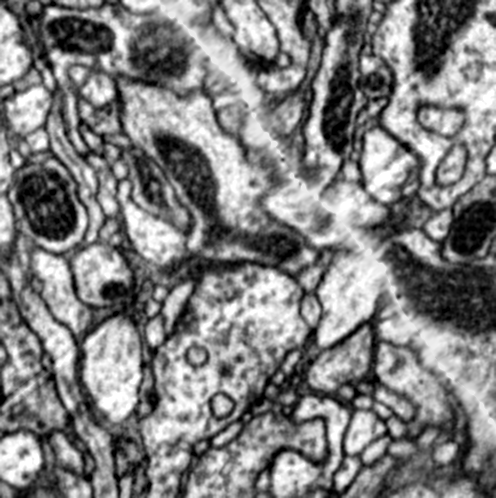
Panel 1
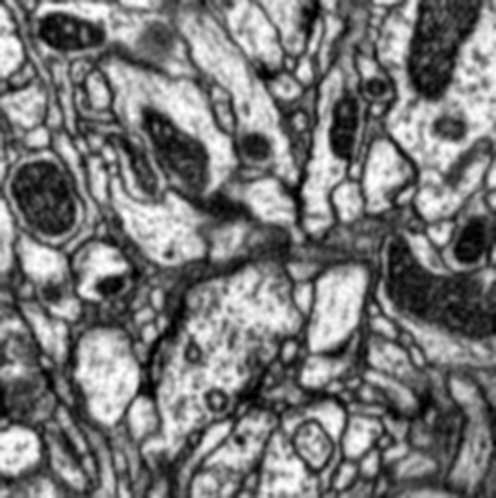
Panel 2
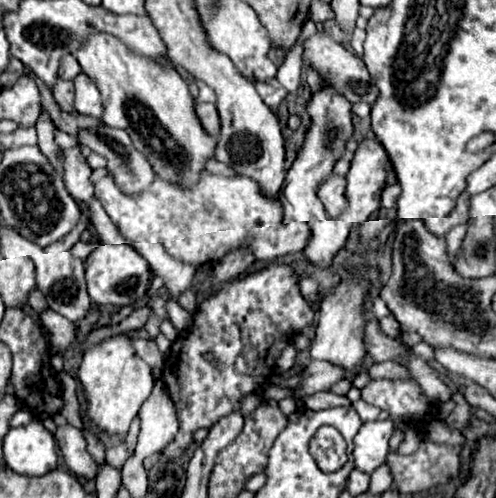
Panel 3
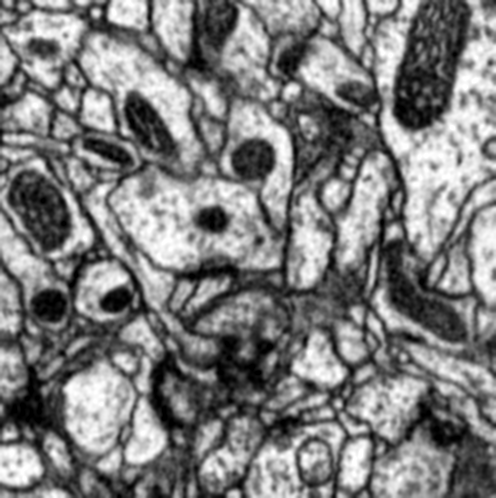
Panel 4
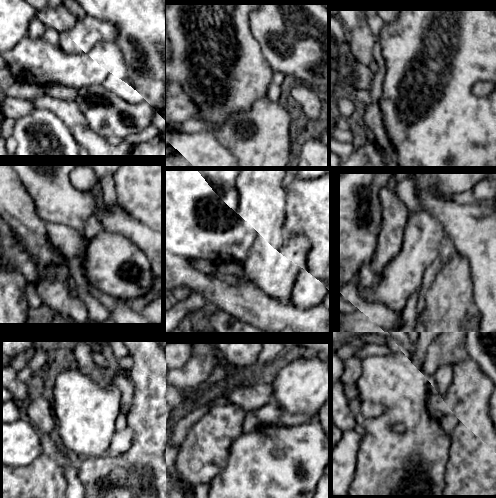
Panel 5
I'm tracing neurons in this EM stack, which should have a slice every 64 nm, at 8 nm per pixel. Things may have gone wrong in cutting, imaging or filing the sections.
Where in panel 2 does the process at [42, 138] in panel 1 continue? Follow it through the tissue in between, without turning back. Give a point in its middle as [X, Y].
[39, 138]

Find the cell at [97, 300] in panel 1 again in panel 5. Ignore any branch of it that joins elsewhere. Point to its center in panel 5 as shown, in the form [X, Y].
[115, 265]

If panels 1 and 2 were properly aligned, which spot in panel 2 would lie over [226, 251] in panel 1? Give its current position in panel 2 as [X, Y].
[222, 246]

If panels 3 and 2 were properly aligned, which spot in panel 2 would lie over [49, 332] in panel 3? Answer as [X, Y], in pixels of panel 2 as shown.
[36, 332]

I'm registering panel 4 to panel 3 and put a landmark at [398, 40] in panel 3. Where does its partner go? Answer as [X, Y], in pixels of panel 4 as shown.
[405, 50]

